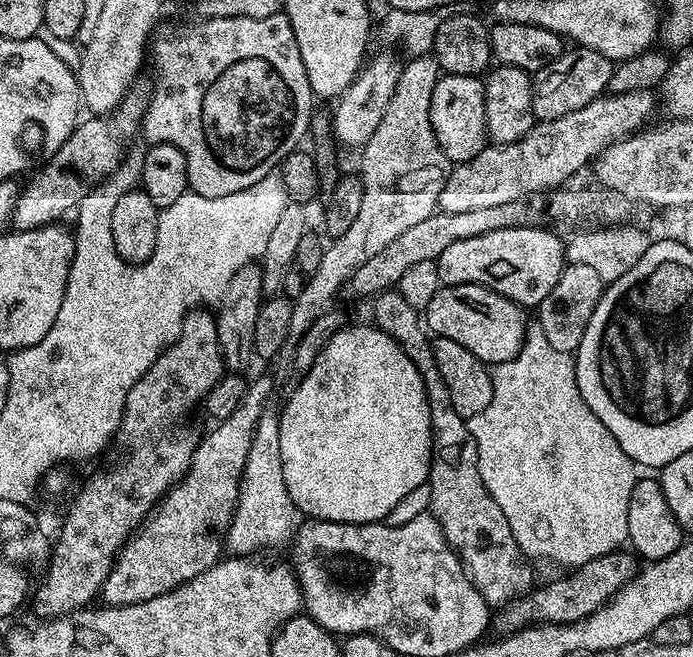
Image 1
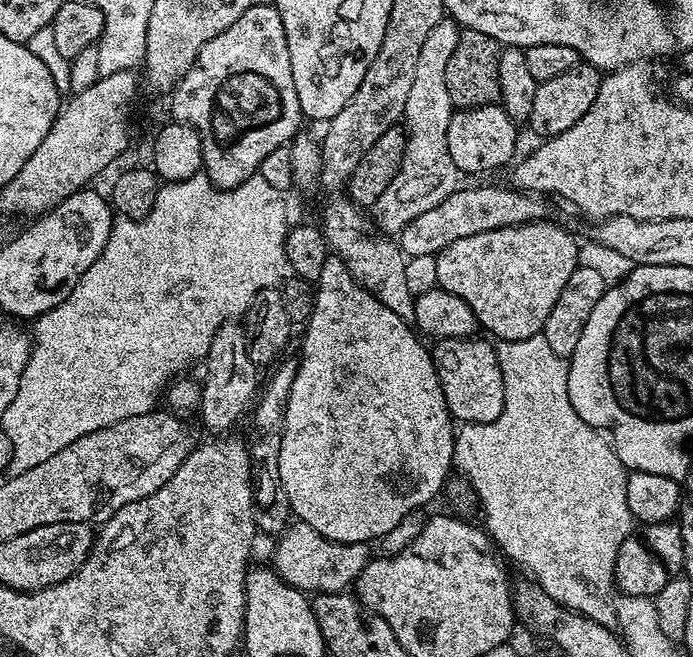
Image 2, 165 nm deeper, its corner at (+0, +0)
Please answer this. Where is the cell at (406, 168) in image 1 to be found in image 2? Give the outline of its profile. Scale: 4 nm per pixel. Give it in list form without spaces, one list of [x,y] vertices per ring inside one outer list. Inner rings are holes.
[[[445,18],[434,26],[434,30],[430,30],[426,42],[422,42],[414,82],[410,85],[410,98],[406,98],[406,110],[402,117],[402,127],[408,137],[404,157],[400,169],[394,174],[394,182],[382,190],[382,198],[378,198],[370,212],[371,219],[380,223],[381,233],[400,233],[410,226],[410,222],[414,222],[414,218],[418,218],[418,214],[426,214],[426,210],[438,206],[438,202],[456,191],[461,183],[462,173],[454,166],[454,158],[450,158],[450,146],[446,146],[446,130],[454,109],[444,77],[446,62],[450,62],[450,54],[454,54],[454,46],[458,46],[461,31],[455,20]]]

